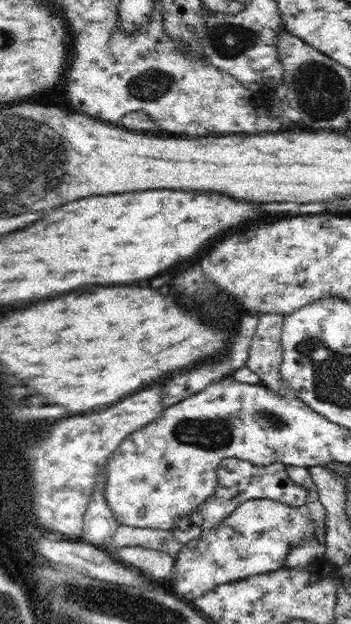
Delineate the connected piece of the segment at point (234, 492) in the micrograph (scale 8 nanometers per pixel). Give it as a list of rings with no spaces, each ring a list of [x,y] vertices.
[[[236,457],[225,458],[217,466],[216,492],[210,498],[206,498],[200,506],[190,510],[186,516],[182,516],[178,520],[178,525],[172,527],[171,531],[174,533],[176,540],[184,544],[198,538],[204,530],[216,528],[225,518],[228,518],[233,510],[240,506],[240,503],[261,498],[299,507],[305,504],[308,491],[288,476],[285,464],[274,463],[262,466]]]

